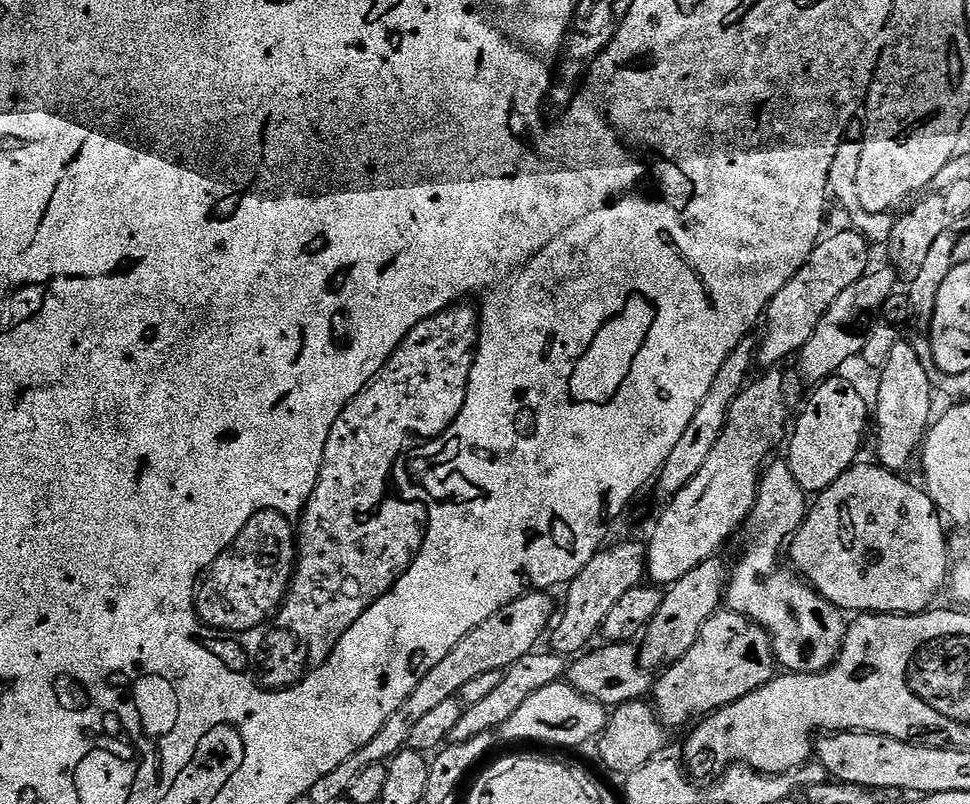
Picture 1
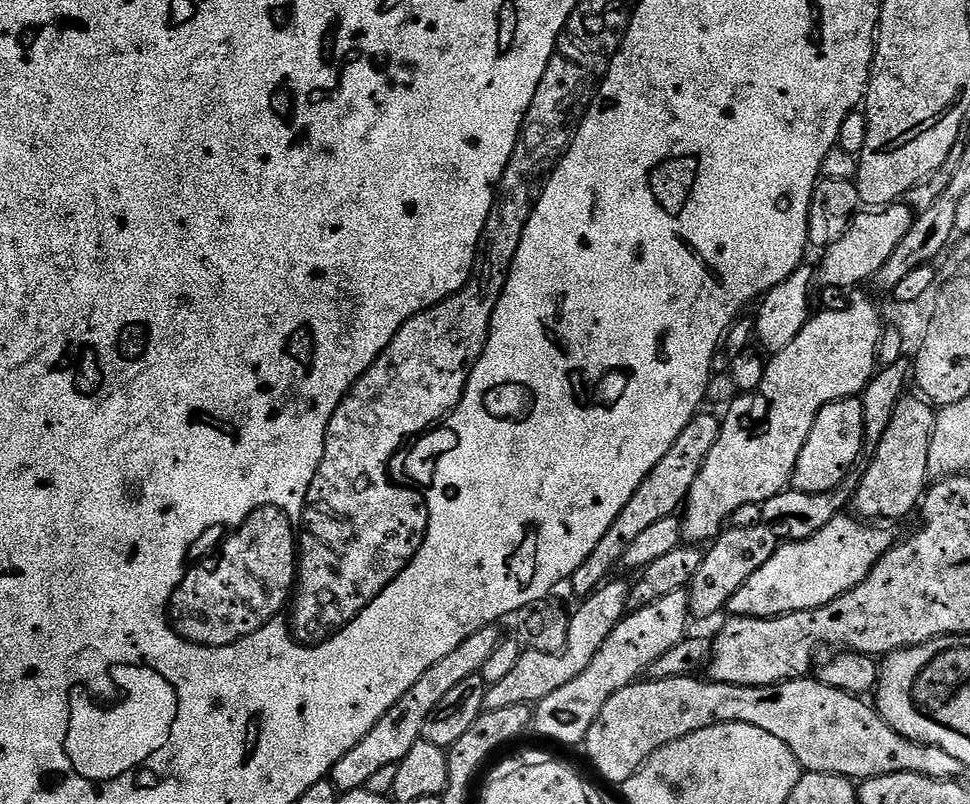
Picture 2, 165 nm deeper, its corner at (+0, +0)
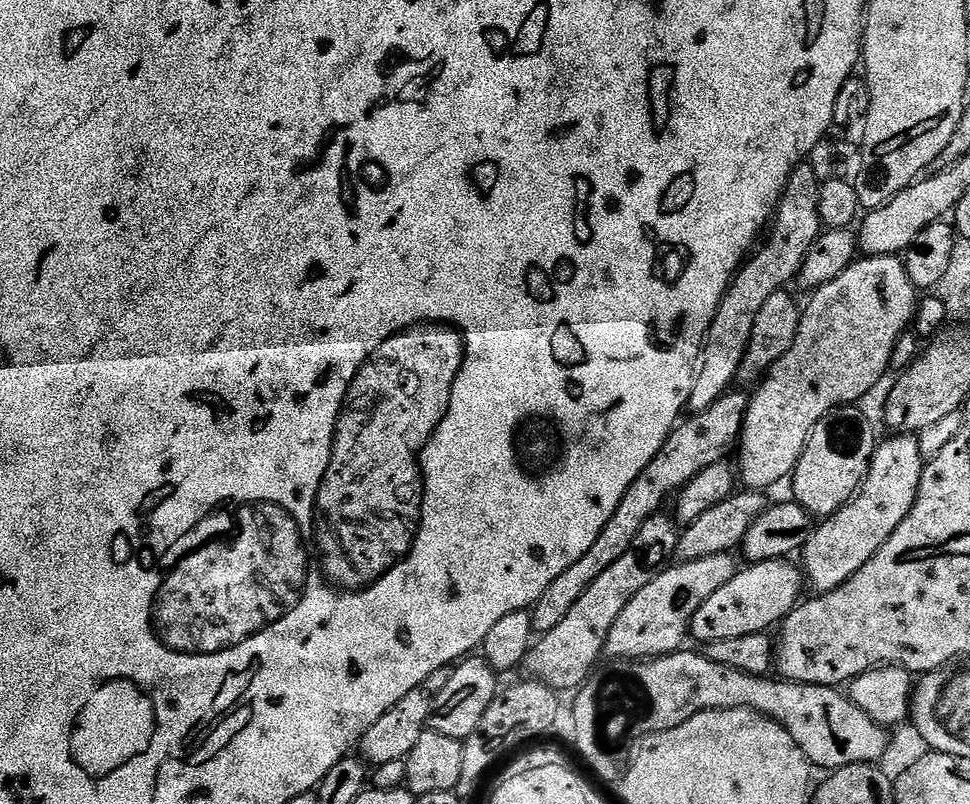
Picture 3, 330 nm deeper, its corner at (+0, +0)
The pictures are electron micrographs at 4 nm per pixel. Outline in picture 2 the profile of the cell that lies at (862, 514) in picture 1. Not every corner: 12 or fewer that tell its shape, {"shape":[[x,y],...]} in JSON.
{"shape":[[852,514],[783,544],[728,600],[732,616],[814,610],[891,550]]}

